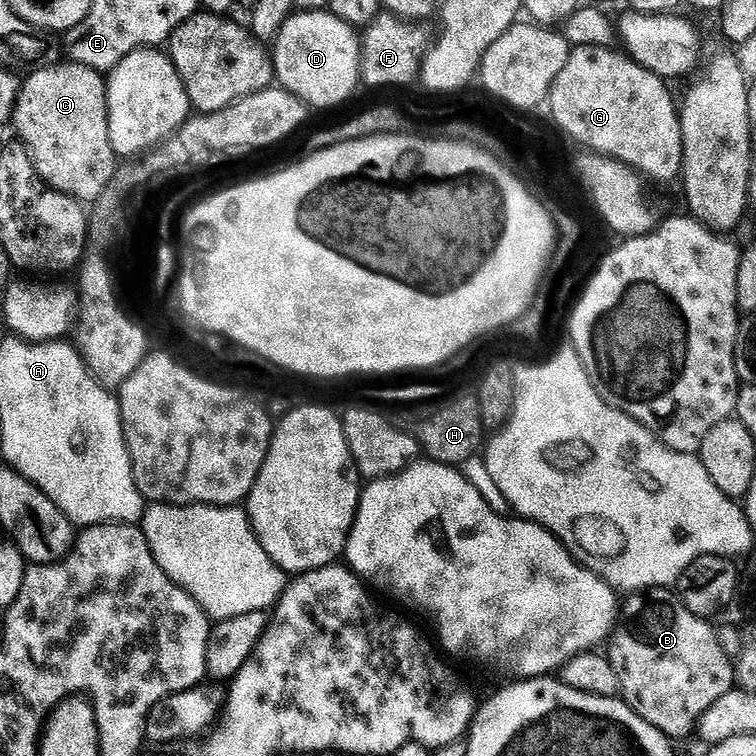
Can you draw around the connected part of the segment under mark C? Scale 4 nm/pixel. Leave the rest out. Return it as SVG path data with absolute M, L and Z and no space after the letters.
M61 62L59 64L51 64L49 68L38 68L31 73L29 80L25 79L20 87L20 98L16 103L16 113L12 115L11 123L16 124L16 132L19 139L23 142L28 152L32 155L32 161L36 163L36 173L40 175L45 185L50 186L51 191L61 192L67 196L73 196L78 201L92 202L99 201L100 197L113 187L114 181L117 179L116 163L118 157L114 146L110 144L110 122L108 121L108 86L105 77L101 73L95 72L90 66L82 66L81 64L73 64L71 62Z

